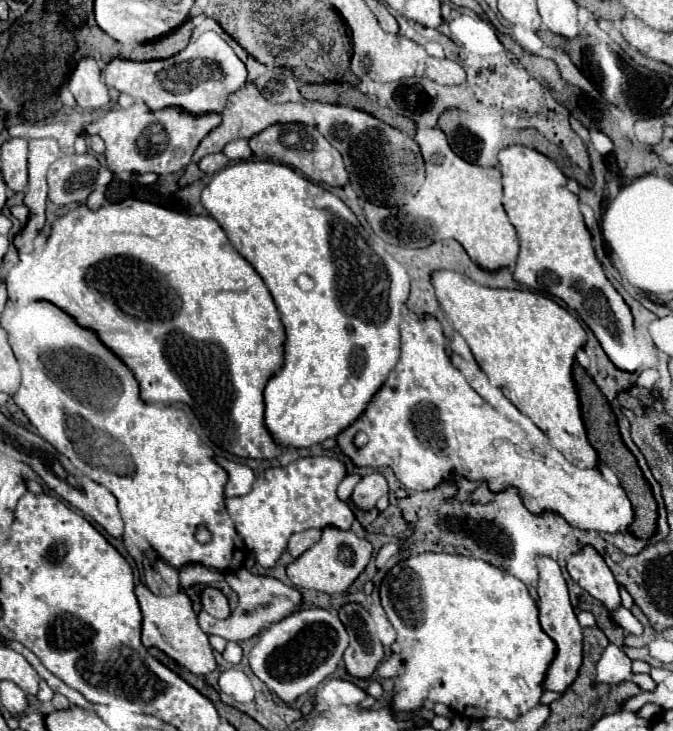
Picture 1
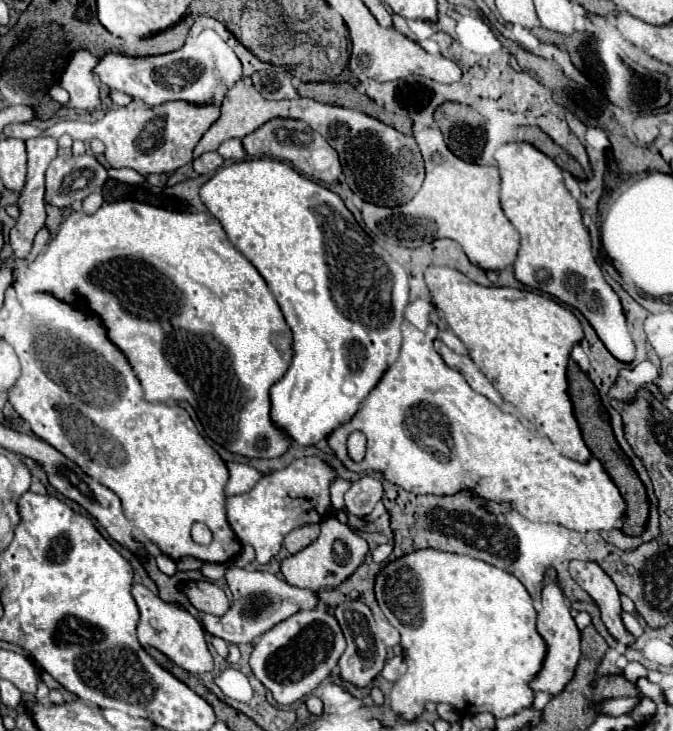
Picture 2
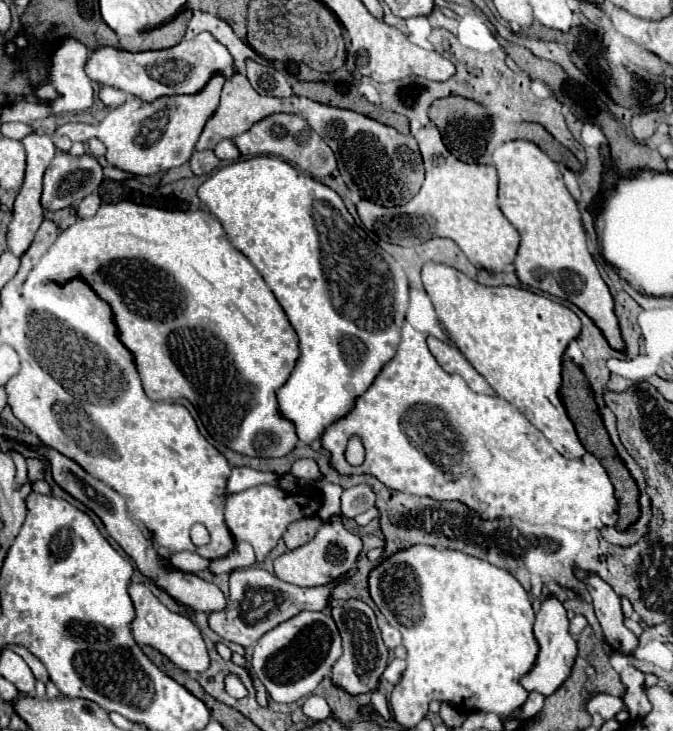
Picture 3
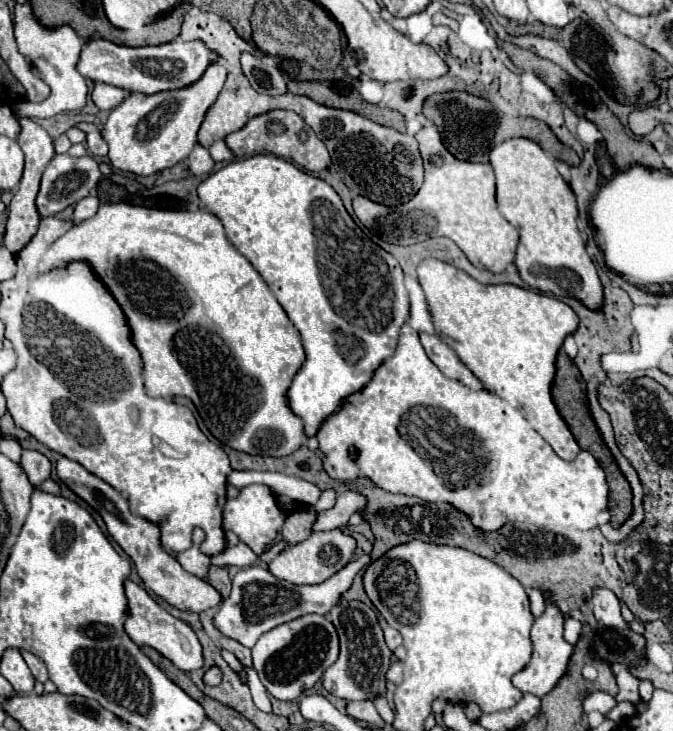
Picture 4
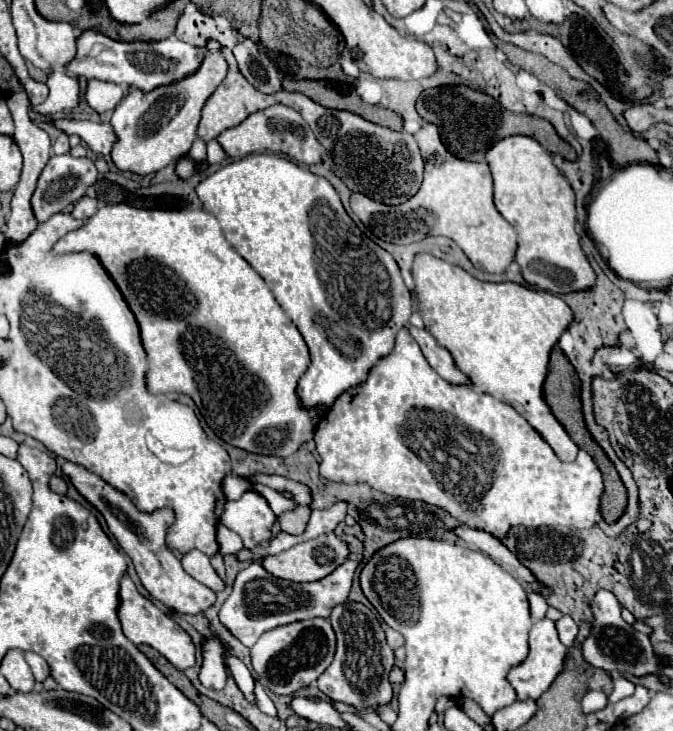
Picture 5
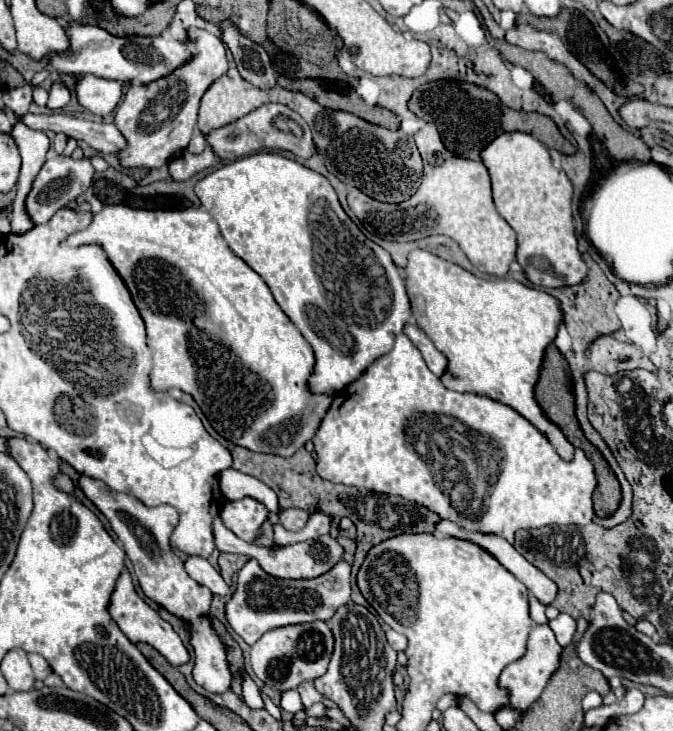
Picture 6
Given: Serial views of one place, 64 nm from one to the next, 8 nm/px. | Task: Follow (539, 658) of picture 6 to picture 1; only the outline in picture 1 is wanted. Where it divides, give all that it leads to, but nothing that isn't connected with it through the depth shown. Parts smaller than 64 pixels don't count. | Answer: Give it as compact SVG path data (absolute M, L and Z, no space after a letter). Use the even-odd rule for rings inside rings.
M538 556L538 596L540 596L540 624L544 628L544 632L556 640L558 652L556 658L552 660L550 668L548 668L548 676L544 680L544 688L546 690L554 690L554 692L564 692L578 676L580 664L583 659L583 633L574 608L570 604L570 596L568 596L568 586L566 580L562 576L562 570L558 566L556 560L548 558L548 556Z

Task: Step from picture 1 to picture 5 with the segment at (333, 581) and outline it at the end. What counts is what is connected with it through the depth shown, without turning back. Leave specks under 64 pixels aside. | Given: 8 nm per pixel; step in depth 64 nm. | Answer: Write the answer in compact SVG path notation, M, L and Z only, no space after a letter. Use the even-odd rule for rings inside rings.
M330 532L330 534L320 534L318 538L300 542L296 546L292 546L290 550L280 552L276 556L268 556L262 560L262 566L276 578L284 578L290 582L316 582L316 580L322 580L324 576L332 574L348 558L348 554L350 554L348 544L344 540L340 540L334 532Z

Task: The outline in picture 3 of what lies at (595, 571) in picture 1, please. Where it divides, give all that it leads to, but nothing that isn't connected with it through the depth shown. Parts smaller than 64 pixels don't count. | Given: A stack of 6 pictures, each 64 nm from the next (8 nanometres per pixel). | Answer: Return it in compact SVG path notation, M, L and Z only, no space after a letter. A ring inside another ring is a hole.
M574 568L574 576L586 584L596 608L596 618L602 624L610 648L616 654L626 654L626 656L632 654L634 648L638 646L638 638L624 626L620 596L612 590L610 584L606 584L594 572L584 572Z

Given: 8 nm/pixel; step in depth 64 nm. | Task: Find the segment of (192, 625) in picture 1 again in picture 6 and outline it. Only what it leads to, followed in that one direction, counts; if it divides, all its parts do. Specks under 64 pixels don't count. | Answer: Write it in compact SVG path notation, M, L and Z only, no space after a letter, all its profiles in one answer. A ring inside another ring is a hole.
M124 570L122 576L118 578L118 584L116 584L116 590L114 590L112 602L110 602L110 614L112 614L112 618L116 620L116 624L120 626L120 630L124 632L124 636L126 636L130 642L134 642L134 644L146 642L146 644L154 646L172 666L180 666L180 664L186 664L186 662L190 660L190 652L188 652L188 648L184 646L182 638L172 630L172 626L170 626L166 620L160 618L160 614L158 614L154 608L150 608L150 606L136 594L128 570Z

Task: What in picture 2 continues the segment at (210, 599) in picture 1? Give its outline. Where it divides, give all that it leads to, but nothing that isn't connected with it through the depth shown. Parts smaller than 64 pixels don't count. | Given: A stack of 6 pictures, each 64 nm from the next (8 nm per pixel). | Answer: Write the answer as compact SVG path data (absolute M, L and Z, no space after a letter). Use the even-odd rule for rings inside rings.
M206 580L192 582L188 586L182 586L182 590L188 594L190 602L200 612L210 612L210 614L216 614L216 616L224 616L226 610L230 608L230 602L228 602L224 590L220 590L212 582L206 582Z

